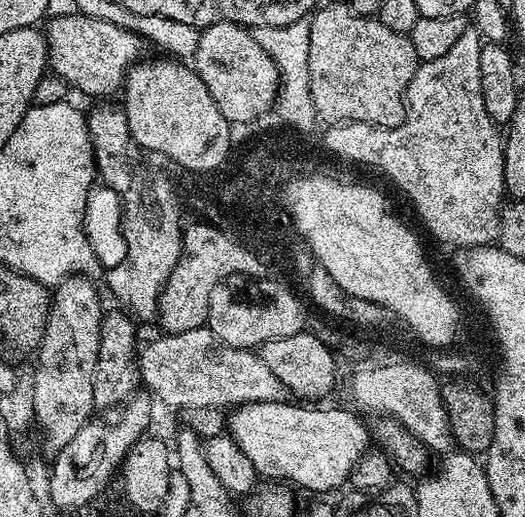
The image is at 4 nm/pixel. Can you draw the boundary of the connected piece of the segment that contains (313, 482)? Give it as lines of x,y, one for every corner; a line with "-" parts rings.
291,400
254,402
234,407
225,418
230,438
239,445
241,452
245,452
245,456
249,456
253,468
257,468
257,472
264,479
271,478
267,480
278,480
292,487
300,486
303,490
335,490
342,482
344,485
369,450
369,430
365,422
363,426
364,419
351,408
318,410
315,407
318,405
315,404
296,404
294,401
287,401

